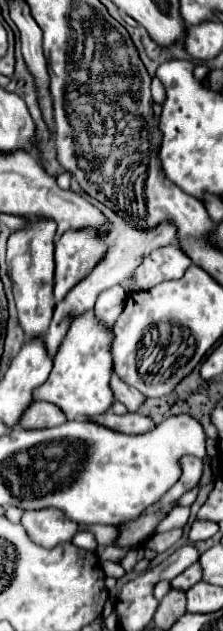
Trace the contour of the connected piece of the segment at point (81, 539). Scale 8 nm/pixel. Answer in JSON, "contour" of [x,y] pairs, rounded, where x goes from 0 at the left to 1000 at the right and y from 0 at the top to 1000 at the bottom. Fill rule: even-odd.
{"contour":[[[345,843],[336,853],[327,853],[327,862],[354,865],[354,868],[381,868],[381,872],[408,872],[408,875],[435,868],[426,849],[408,843]]]}

